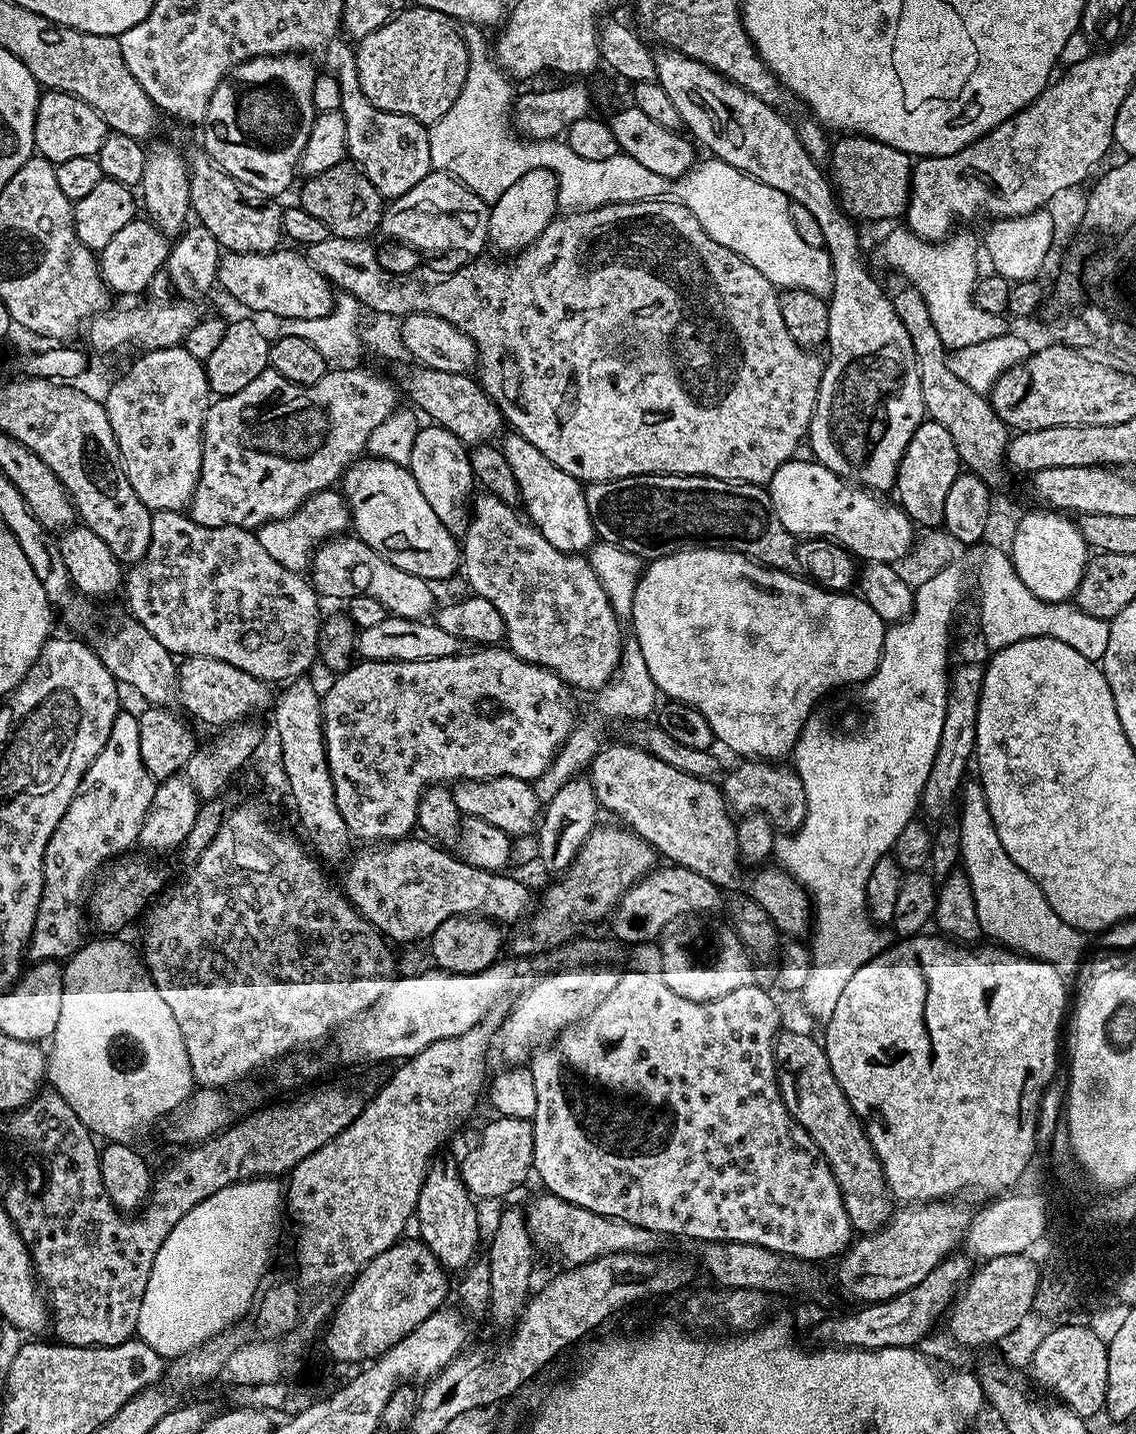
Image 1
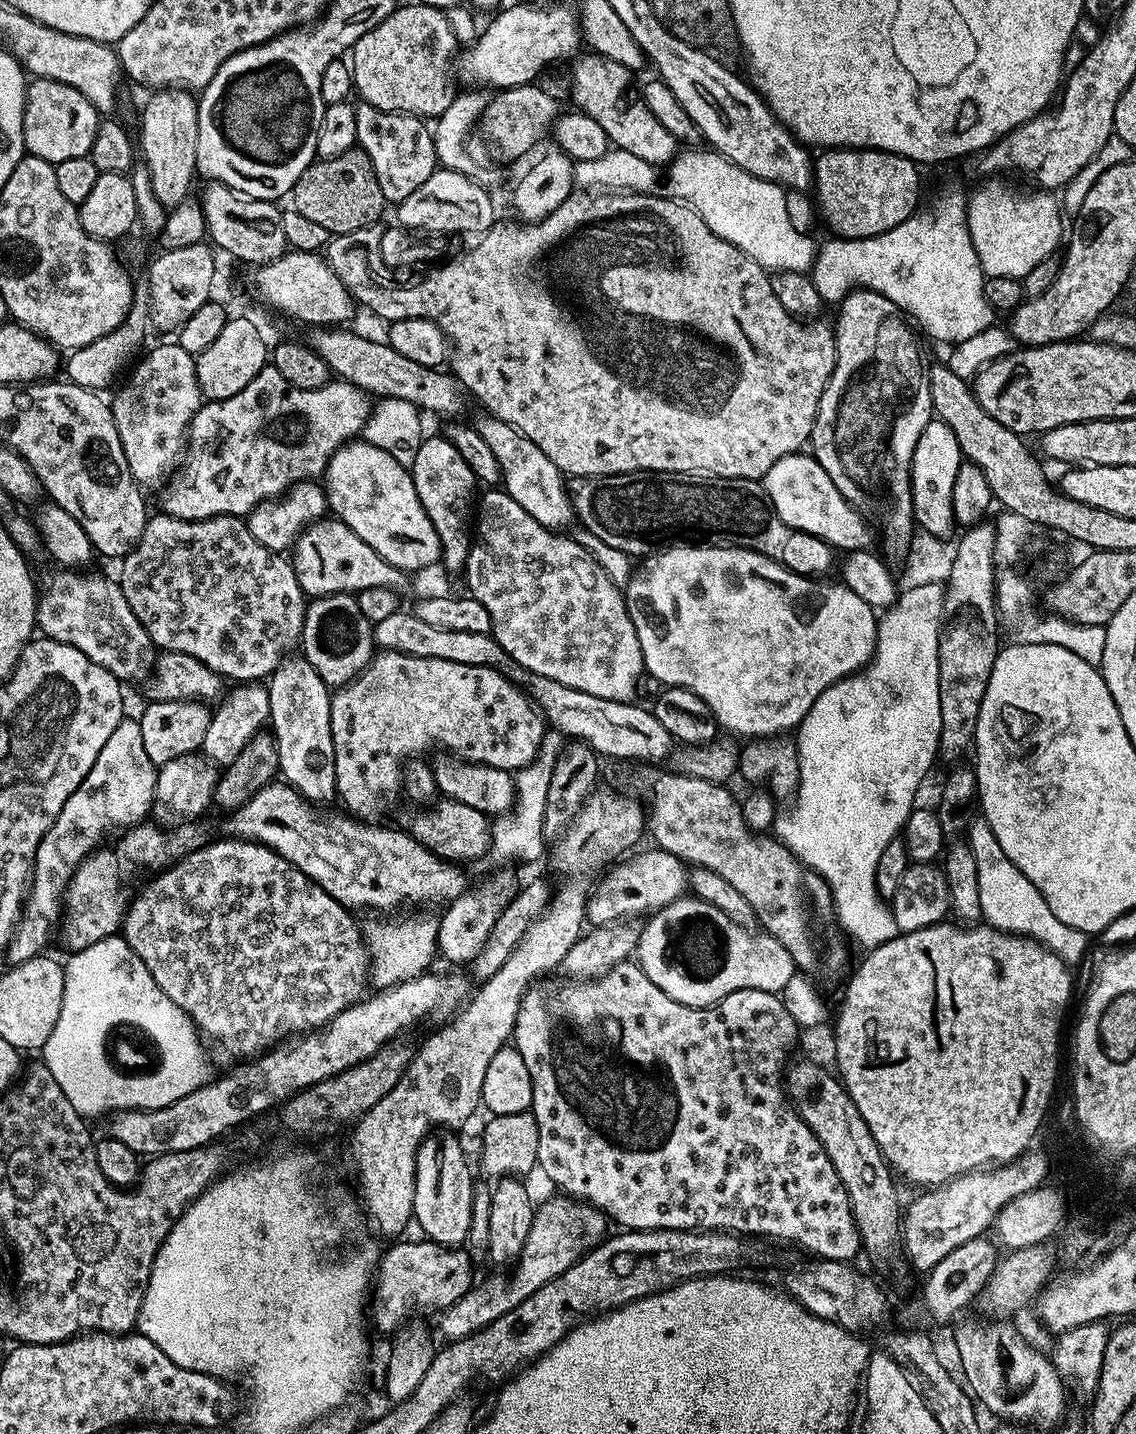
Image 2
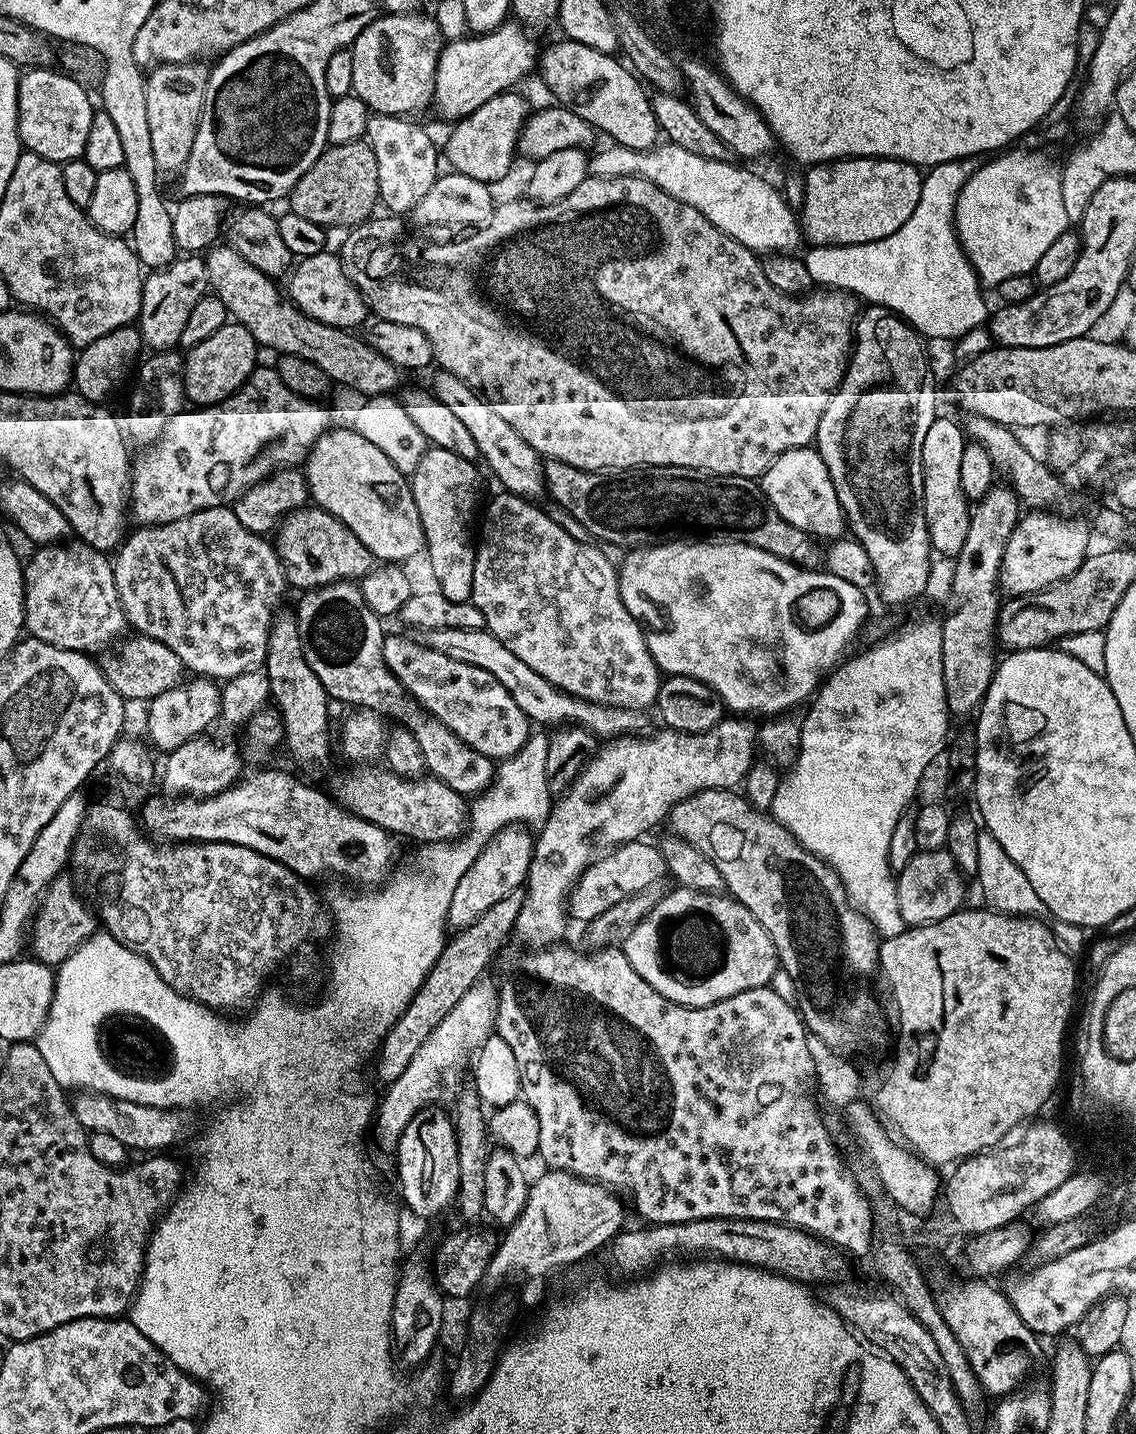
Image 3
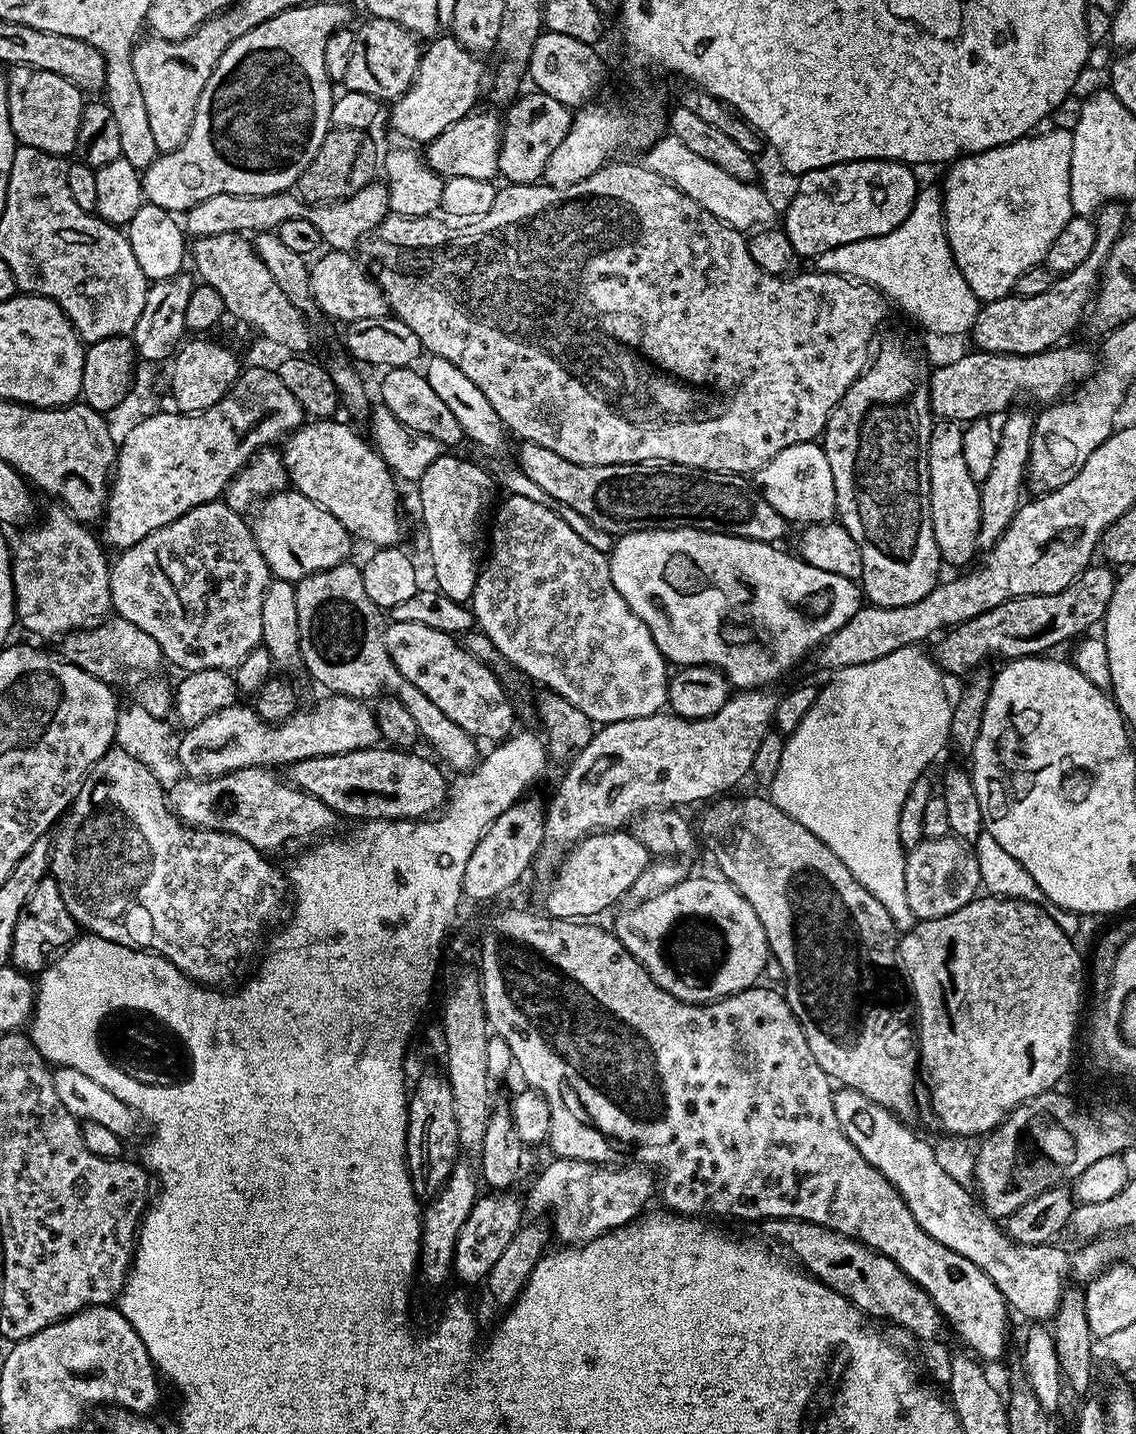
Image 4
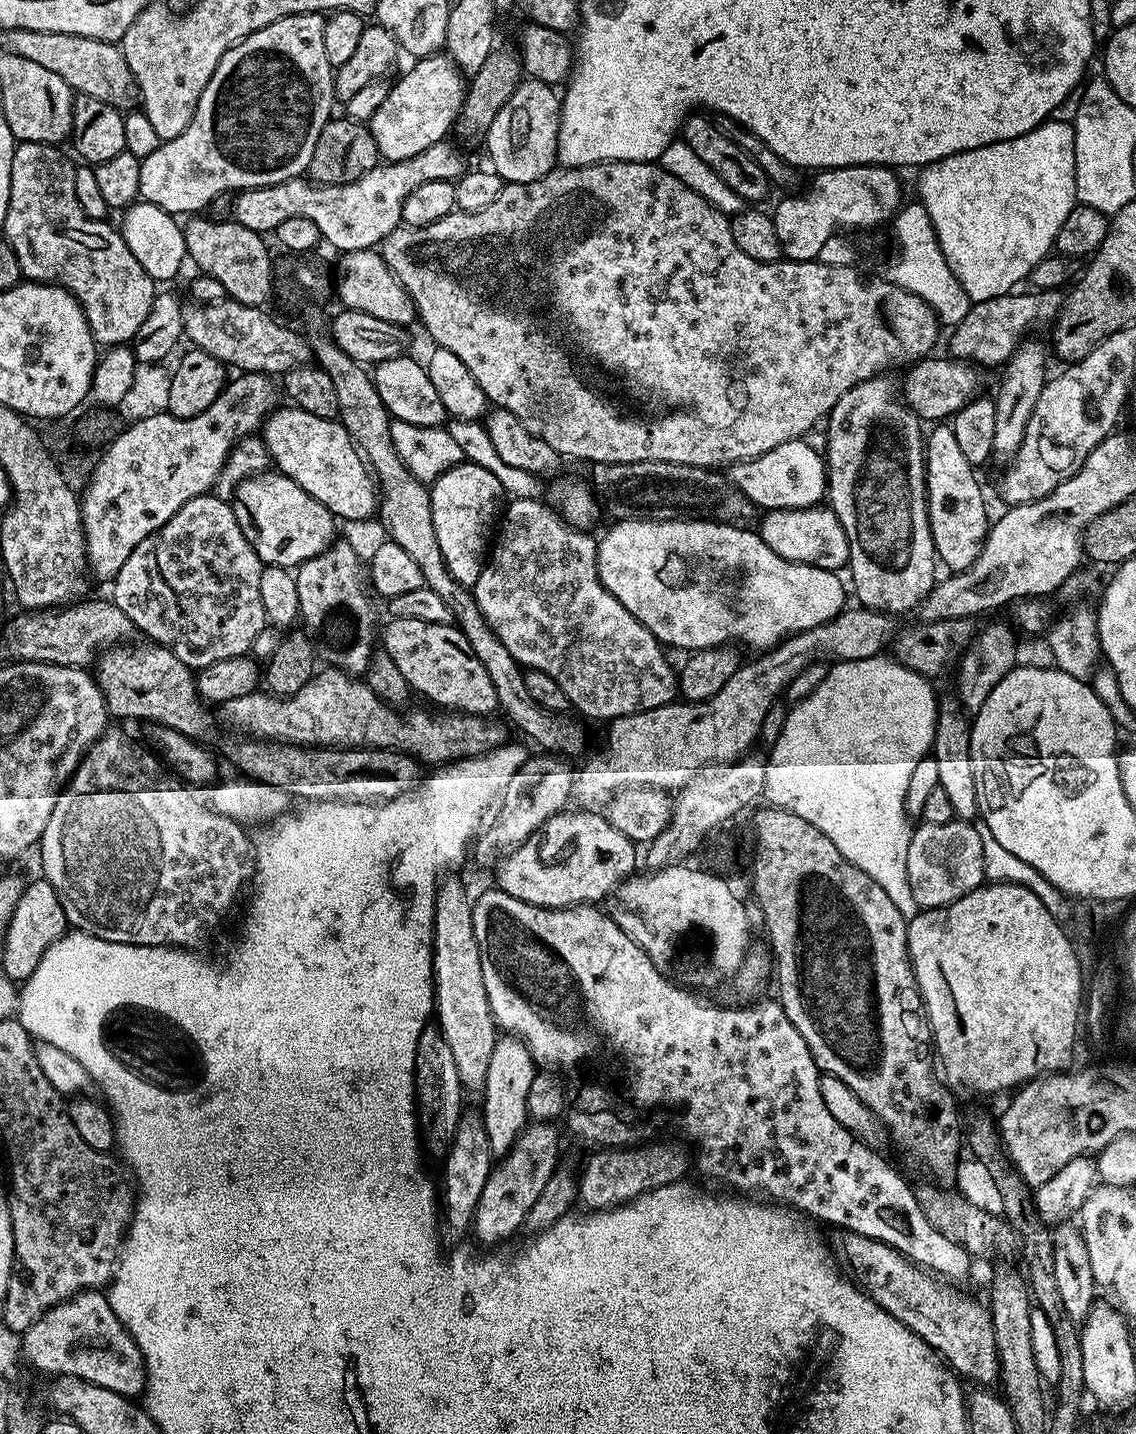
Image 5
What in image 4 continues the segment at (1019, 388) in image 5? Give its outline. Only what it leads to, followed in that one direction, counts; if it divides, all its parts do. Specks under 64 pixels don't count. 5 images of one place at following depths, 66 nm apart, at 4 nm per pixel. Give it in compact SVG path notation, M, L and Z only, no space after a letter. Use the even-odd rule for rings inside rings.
M1011 409L1004 417L998 430L993 469L981 481L979 542L977 547L987 550L993 547L1003 536L1012 518L1022 505L1024 485L1026 482L1027 464L1032 444L1035 417L1026 410Z

